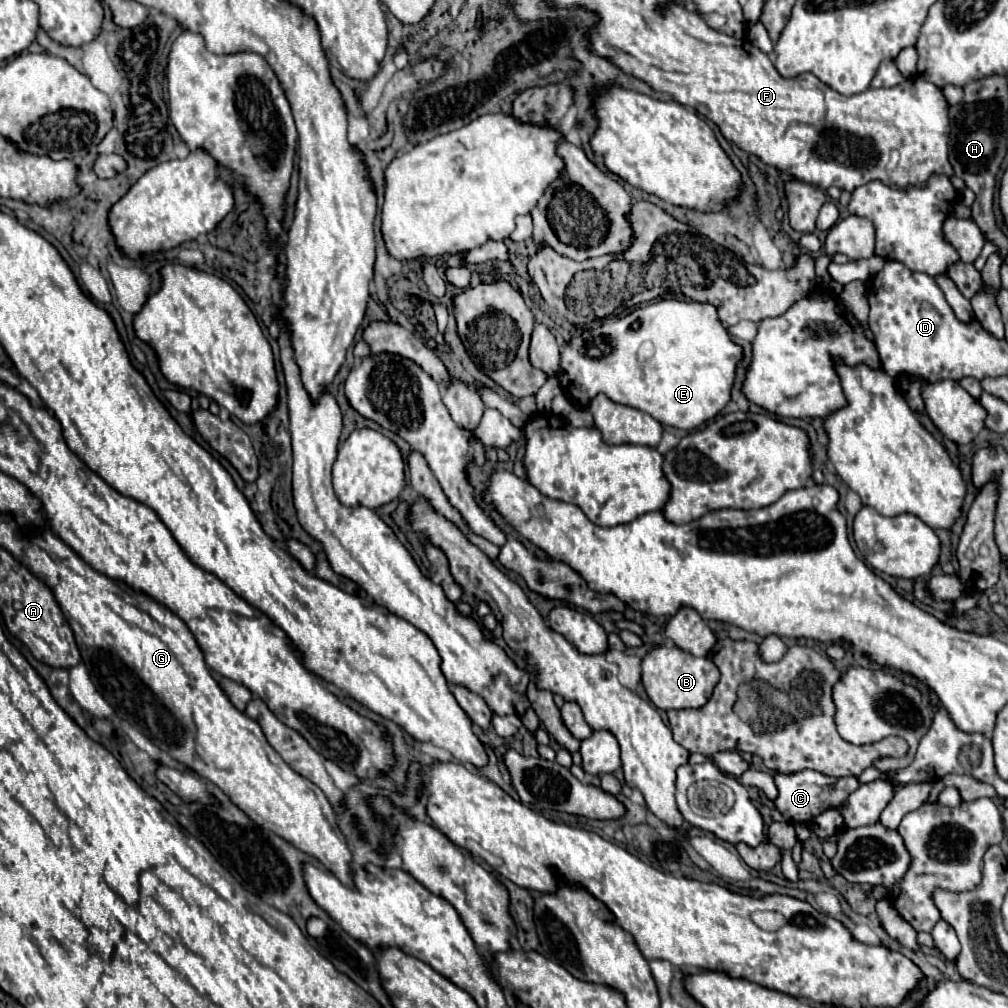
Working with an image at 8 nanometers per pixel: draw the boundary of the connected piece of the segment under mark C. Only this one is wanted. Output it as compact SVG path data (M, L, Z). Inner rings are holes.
M803 770L803 772L791 774L791 776L775 774L773 780L779 790L779 796L773 802L775 808L781 812L785 822L801 822L801 824L809 824L817 814L821 814L829 808L839 808L845 802L845 798L861 786L857 776L829 778L829 776L825 776L821 772L813 772L813 770Z

